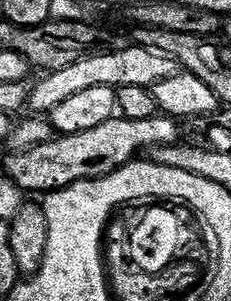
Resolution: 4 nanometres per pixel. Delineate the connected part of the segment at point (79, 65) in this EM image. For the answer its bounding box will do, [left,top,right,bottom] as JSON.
[27,42,181,114]

